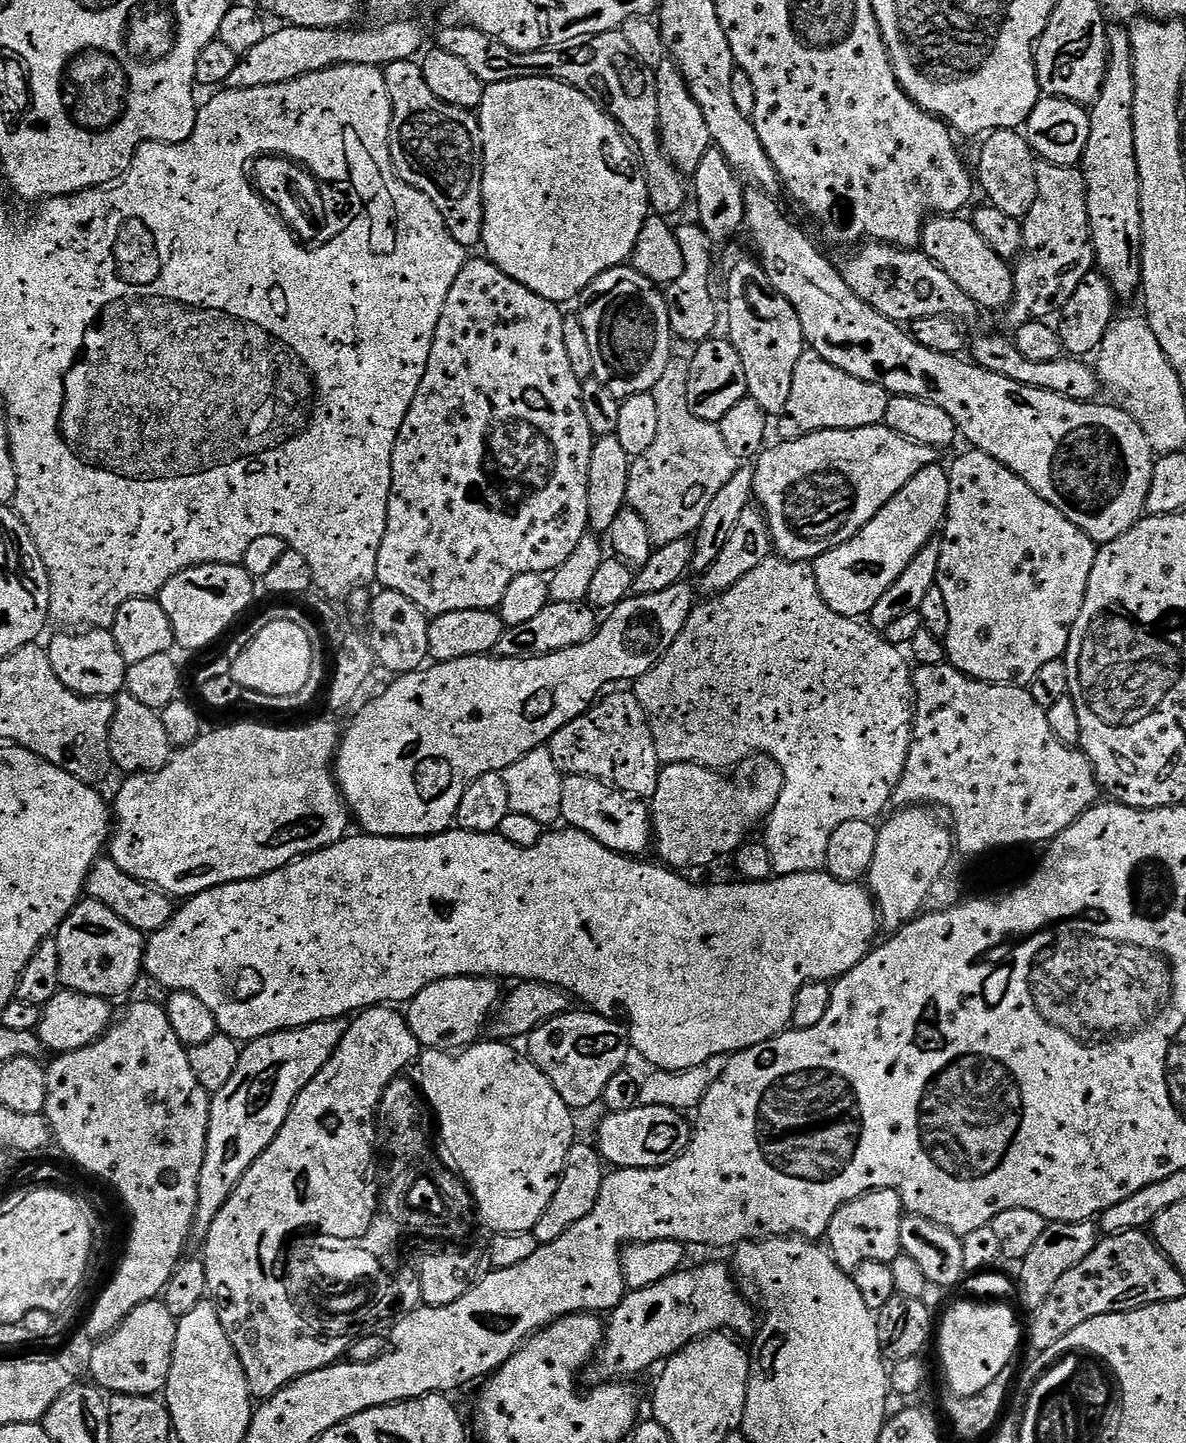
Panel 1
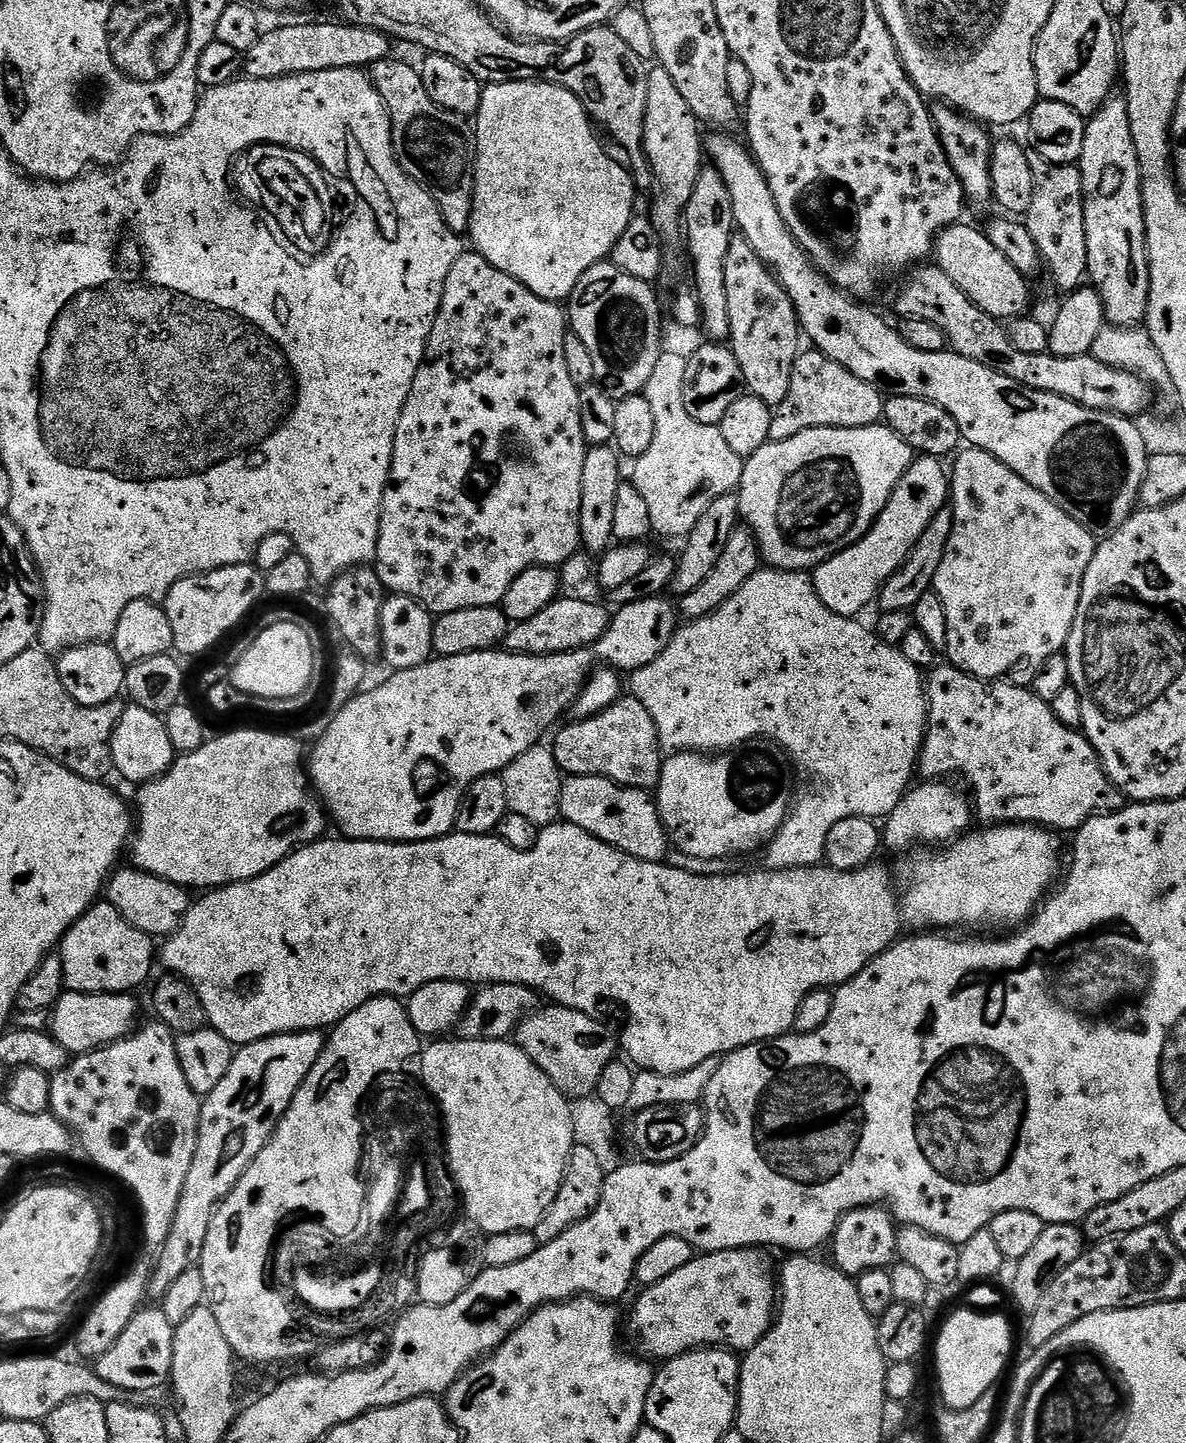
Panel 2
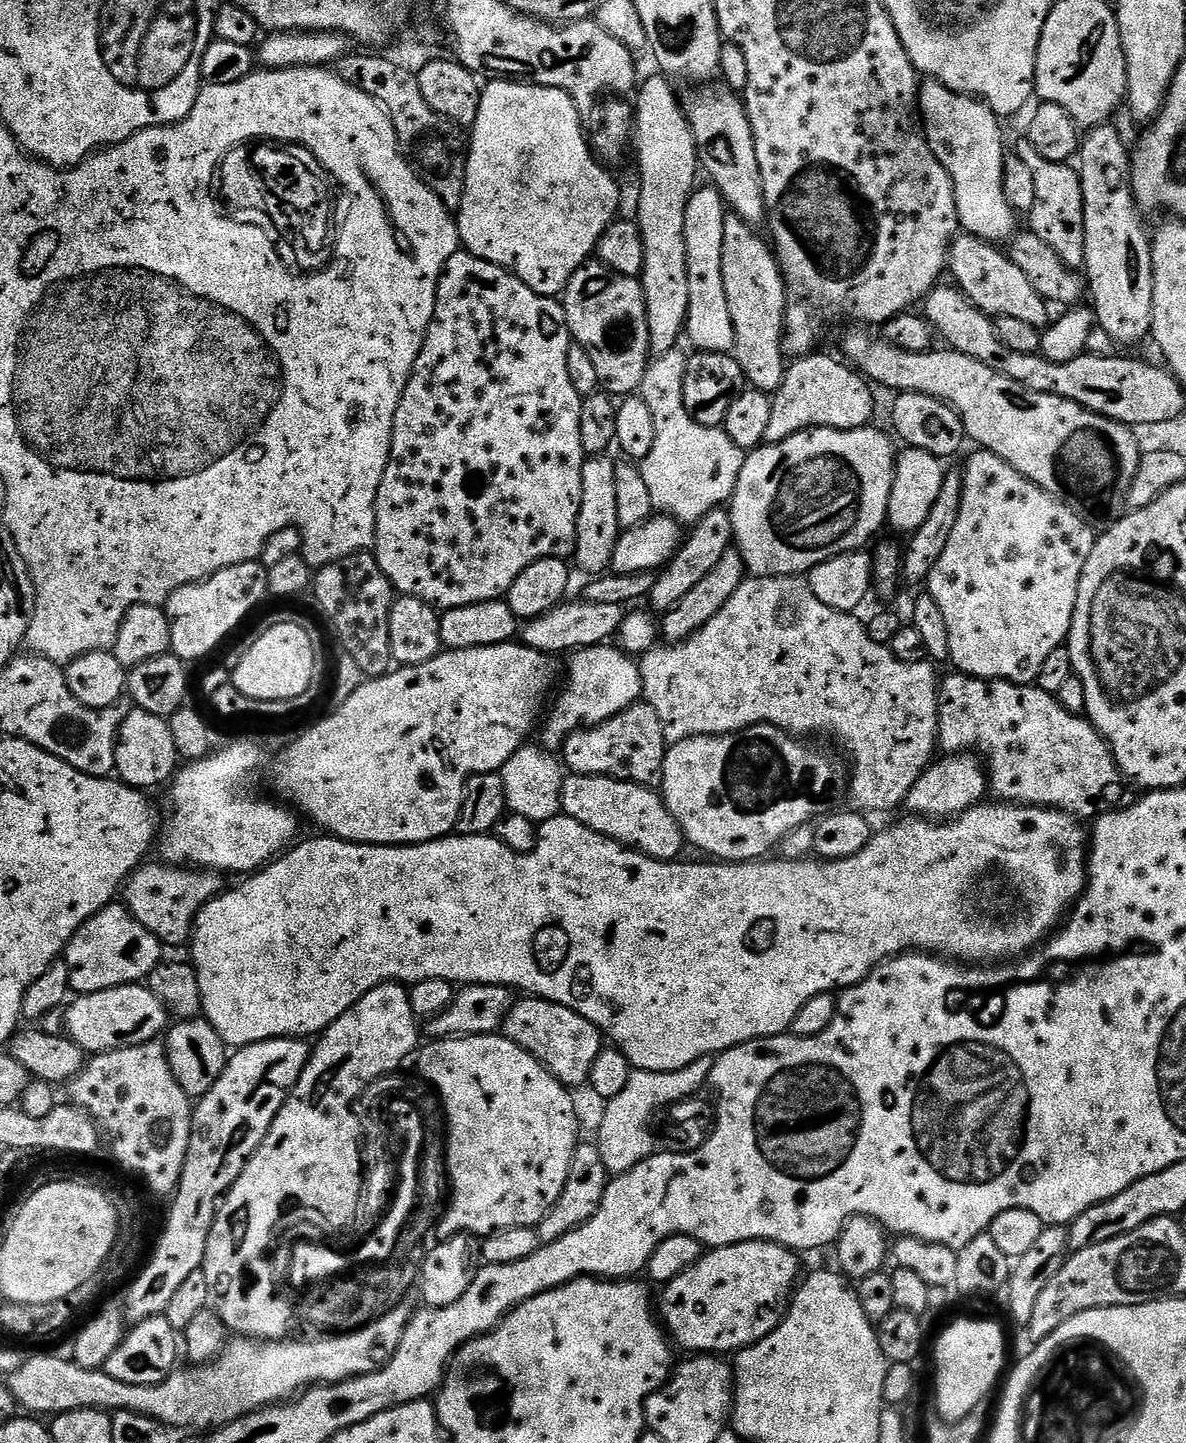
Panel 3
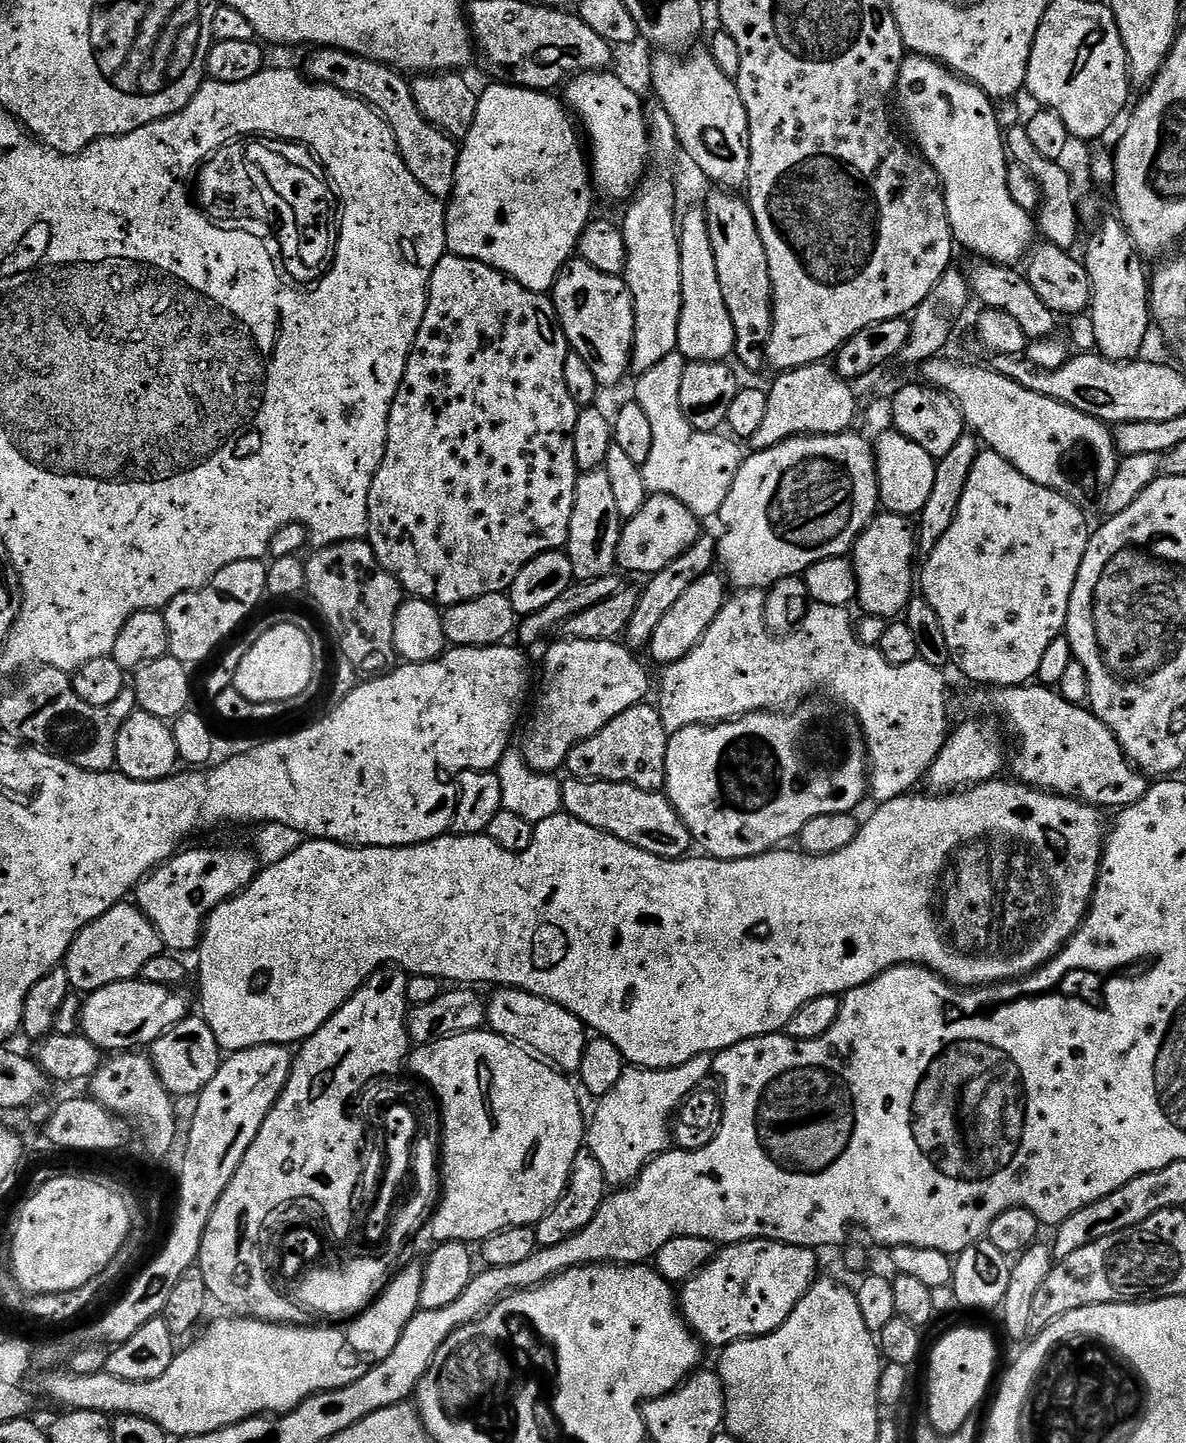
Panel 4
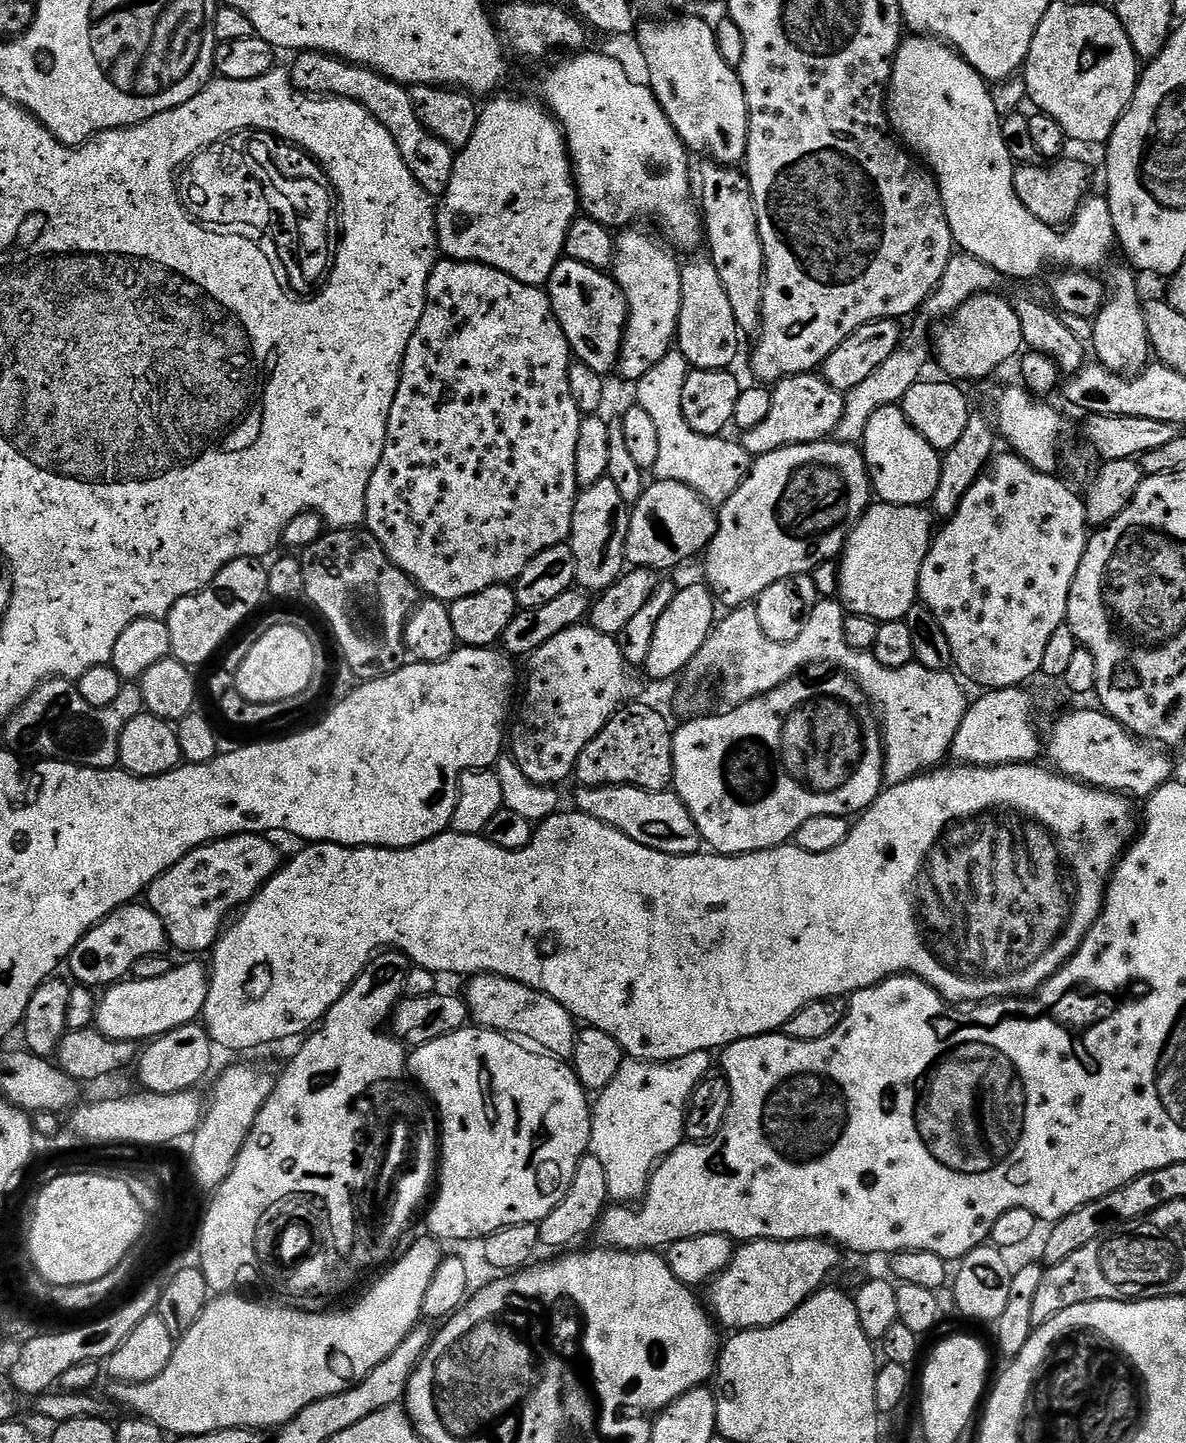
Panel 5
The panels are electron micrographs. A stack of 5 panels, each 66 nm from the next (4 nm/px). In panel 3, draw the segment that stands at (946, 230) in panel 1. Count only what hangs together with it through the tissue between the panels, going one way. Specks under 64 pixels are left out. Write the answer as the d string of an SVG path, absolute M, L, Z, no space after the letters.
M967 234L957 235L948 247L947 271L952 272L955 287L964 293L970 303L981 308L986 315L993 318L1005 316L1018 318L1018 322L1027 322L1028 325L1043 329L1049 323L1049 305L1040 297L1038 290L1030 286L1030 278L1014 266L1012 259L1003 251L1000 252L995 243L980 240L977 236Z

